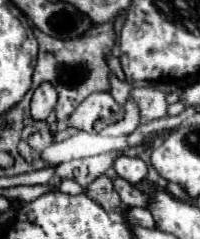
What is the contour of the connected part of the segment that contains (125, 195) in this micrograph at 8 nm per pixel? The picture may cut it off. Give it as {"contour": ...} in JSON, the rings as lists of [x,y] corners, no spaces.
{"contour":[[[115,177],[113,183],[115,183],[115,191],[119,193],[121,201],[123,201],[127,207],[143,207],[143,209],[149,207],[151,197],[149,197],[145,191],[137,189],[135,185],[131,185],[129,181],[125,181],[125,179],[121,179],[121,177]]]}

